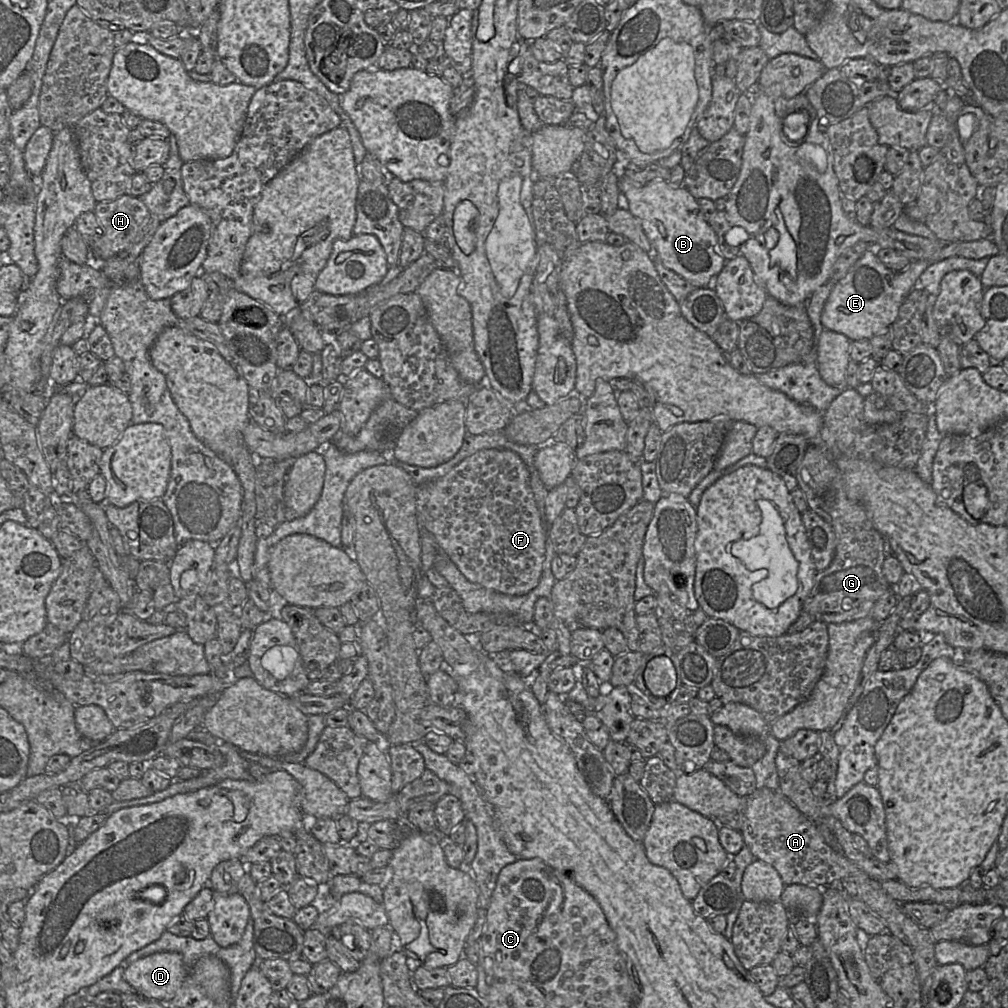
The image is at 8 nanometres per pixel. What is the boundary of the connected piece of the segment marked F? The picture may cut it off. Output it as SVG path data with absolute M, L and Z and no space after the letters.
M484 449L465 458L446 475L436 480L417 485L416 490L416 517L419 527L423 531L431 533L439 547L473 583L480 584L485 588L495 590L508 595L525 595L533 590L540 581L542 567L545 560L546 540L548 536L540 511L534 499L530 486L530 473L518 454L508 449Z

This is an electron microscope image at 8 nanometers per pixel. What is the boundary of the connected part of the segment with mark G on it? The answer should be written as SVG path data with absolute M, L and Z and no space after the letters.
M846 388L823 412L823 426L819 436L811 440L803 460L796 470L798 487L804 492L808 508L829 523L836 535L835 556L831 564L817 572L813 588L803 604L802 611L815 616L817 621L829 623L851 622L870 616L875 603L893 587L883 574L885 560L884 537L875 529L865 508L850 500L845 490L845 481L839 471L836 460L841 456L878 463L882 466L894 466L912 470L915 468L925 439L928 415L905 411L894 423L868 424L864 419L864 400L856 389Z

